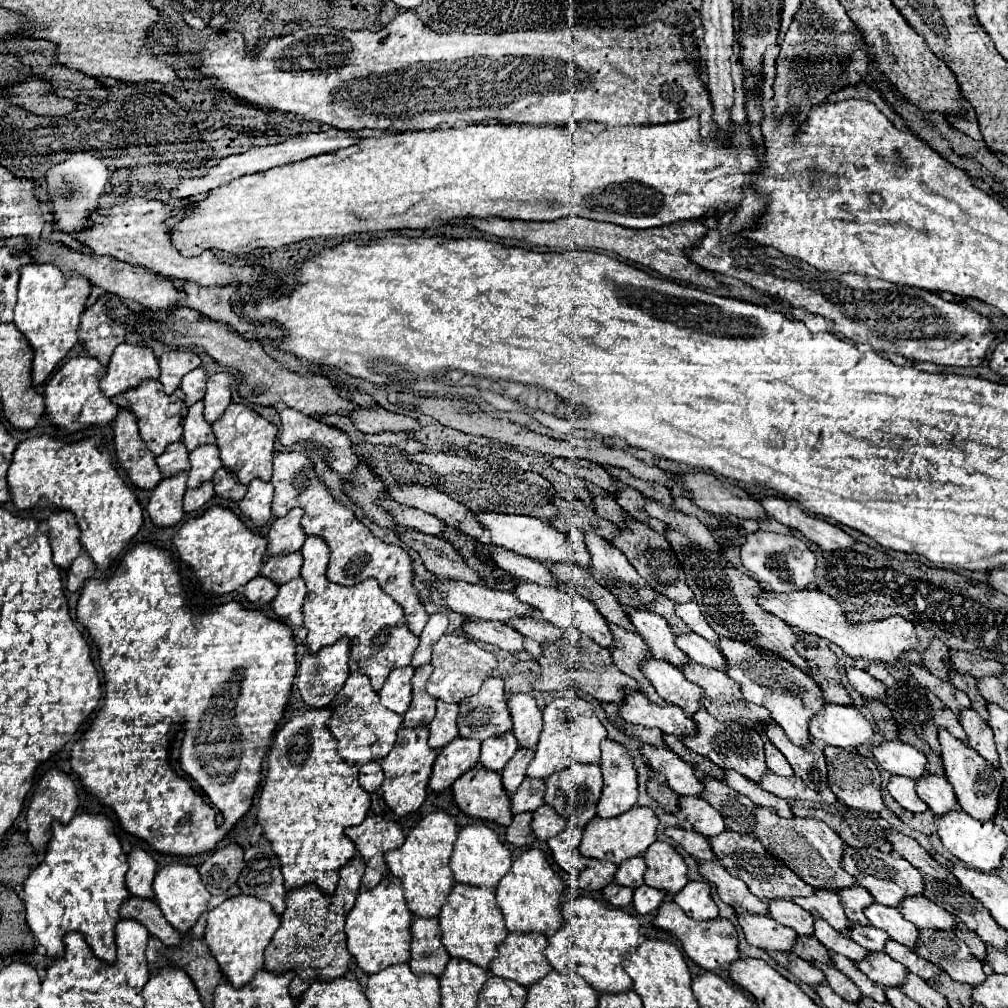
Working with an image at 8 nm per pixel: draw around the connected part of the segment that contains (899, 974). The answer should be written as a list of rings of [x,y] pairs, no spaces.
[[[870,953],[864,961],[858,963],[858,969],[866,973],[874,983],[884,987],[902,987],[908,977],[908,969],[904,969],[904,965],[886,953]]]

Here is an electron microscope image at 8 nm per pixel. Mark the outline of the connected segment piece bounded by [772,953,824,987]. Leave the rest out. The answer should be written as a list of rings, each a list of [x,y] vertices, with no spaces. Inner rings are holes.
[[[772,953],[774,961],[780,967],[786,967],[794,977],[798,977],[802,983],[814,987],[824,983],[824,973],[820,973],[820,969],[816,969],[812,963],[796,957],[794,953]]]

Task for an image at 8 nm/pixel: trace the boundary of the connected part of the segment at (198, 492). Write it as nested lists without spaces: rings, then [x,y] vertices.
[[[206,481],[204,485],[196,487],[196,489],[186,489],[186,495],[184,495],[184,511],[196,511],[200,509],[206,501],[210,501],[214,495],[214,483],[212,481]]]

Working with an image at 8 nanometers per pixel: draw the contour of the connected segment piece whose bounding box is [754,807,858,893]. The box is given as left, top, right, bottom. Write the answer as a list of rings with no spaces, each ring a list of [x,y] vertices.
[[[756,807],[754,835],[762,841],[768,853],[782,859],[796,875],[800,875],[808,885],[816,889],[828,889],[838,893],[840,889],[858,885],[858,881],[842,867],[846,843],[826,823],[820,823],[816,819],[802,819],[802,817],[782,819],[770,809]]]

